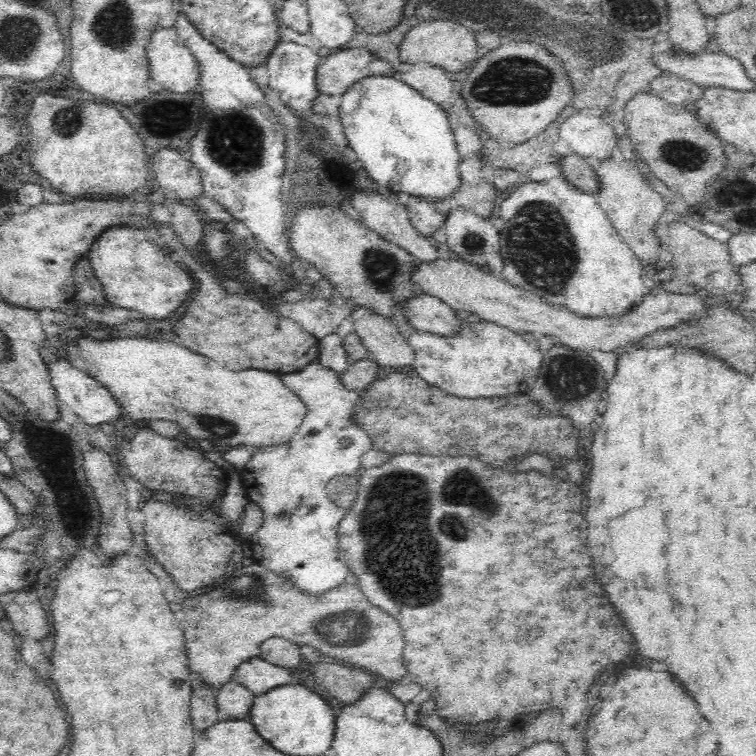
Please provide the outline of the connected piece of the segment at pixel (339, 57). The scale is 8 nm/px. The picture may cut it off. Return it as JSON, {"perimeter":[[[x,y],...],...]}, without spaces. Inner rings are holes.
{"perimeter":[[[366,47],[337,50],[318,64],[316,90],[330,96],[344,94],[354,82],[372,76],[368,64],[374,59]]]}

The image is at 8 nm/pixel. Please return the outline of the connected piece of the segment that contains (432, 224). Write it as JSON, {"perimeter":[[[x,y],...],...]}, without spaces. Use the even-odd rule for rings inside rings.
{"perimeter":[[[411,196],[407,209],[413,227],[425,237],[443,226],[446,218],[446,215],[437,211],[434,200],[425,196]]]}

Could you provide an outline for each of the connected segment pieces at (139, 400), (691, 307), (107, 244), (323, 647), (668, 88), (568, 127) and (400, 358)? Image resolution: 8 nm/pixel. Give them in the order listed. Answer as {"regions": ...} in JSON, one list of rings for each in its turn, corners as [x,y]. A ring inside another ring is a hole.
{"regions":[[[[73,332],[69,347],[84,365],[90,364],[94,368],[94,380],[106,387],[120,406],[126,408],[130,419],[145,423],[171,420],[192,438],[232,447],[284,444],[294,436],[307,413],[306,405],[284,384],[280,374],[258,369],[232,372],[171,341],[126,335],[97,340]],[[222,372],[226,372],[226,386],[222,384]]],[[[455,255],[448,260],[441,260],[438,257],[431,262],[416,261],[410,280],[414,282],[419,292],[438,297],[456,311],[465,310],[477,314],[482,320],[490,320],[516,332],[548,335],[553,337],[557,344],[584,352],[596,349],[604,352],[621,350],[659,329],[678,328],[684,323],[692,324],[702,318],[708,318],[708,307],[698,293],[684,295],[666,291],[657,295],[647,294],[640,306],[621,317],[582,317],[570,313],[564,307],[554,306],[532,292],[511,286],[508,281],[500,279],[487,267],[465,262],[460,256]]],[[[116,226],[108,228],[97,237],[86,258],[90,260],[96,278],[103,285],[108,303],[115,307],[138,310],[154,320],[164,320],[164,318],[170,318],[182,306],[182,302],[188,300],[190,292],[194,290],[194,280],[190,278],[190,274],[186,270],[182,270],[186,267],[172,262],[168,253],[169,249],[148,229],[136,226]]],[[[254,562],[252,566],[244,566],[244,568],[236,570],[228,582],[216,586],[208,594],[188,598],[180,603],[179,616],[185,632],[187,664],[194,674],[195,680],[198,677],[214,692],[231,680],[239,664],[259,656],[261,644],[265,640],[280,636],[300,646],[315,647],[318,651],[332,656],[336,660],[344,660],[348,666],[366,668],[370,672],[376,672],[389,681],[398,681],[407,674],[402,658],[405,640],[400,624],[388,613],[374,608],[372,603],[366,600],[362,589],[356,584],[352,586],[351,583],[344,582],[324,594],[310,595],[300,591],[298,587],[294,587],[284,577],[274,574],[274,571],[270,572]]],[[[664,74],[652,80],[649,91],[674,102],[678,106],[686,107],[698,102],[702,98],[705,89],[706,87],[702,85]]],[[[586,108],[562,122],[558,138],[562,138],[572,152],[589,161],[610,158],[618,142],[610,120],[603,113]]],[[[356,304],[349,317],[353,322],[354,332],[366,348],[367,358],[379,364],[383,370],[411,368],[414,362],[414,349],[406,342],[406,336],[402,331],[396,330],[391,319],[373,311],[368,306]]]]}

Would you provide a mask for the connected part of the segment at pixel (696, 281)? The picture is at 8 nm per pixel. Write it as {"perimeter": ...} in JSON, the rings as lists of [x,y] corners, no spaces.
{"perimeter":[[[678,221],[656,222],[654,235],[658,237],[662,250],[672,254],[672,265],[680,279],[693,285],[698,291],[714,295],[723,295],[727,292],[734,292],[741,286],[740,275],[737,268],[730,263],[730,251],[728,245],[718,242],[710,236],[705,235],[697,226],[686,226]]]}

